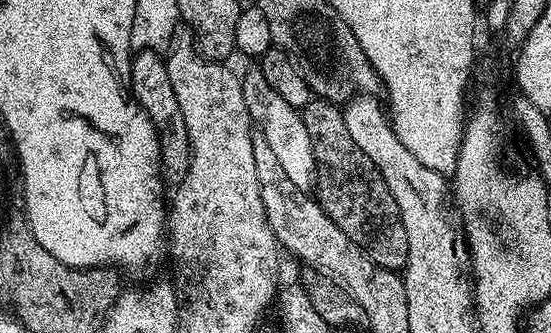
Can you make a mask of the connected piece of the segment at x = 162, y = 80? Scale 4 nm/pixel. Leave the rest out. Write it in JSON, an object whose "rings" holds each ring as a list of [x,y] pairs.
{"rings":[[[142,50],[131,58],[130,92],[154,123],[160,143],[160,175],[169,186],[175,187],[190,171],[192,148],[186,119],[182,119],[182,107],[178,107],[178,95],[170,87],[170,75],[166,71],[166,60],[157,50]]]}

